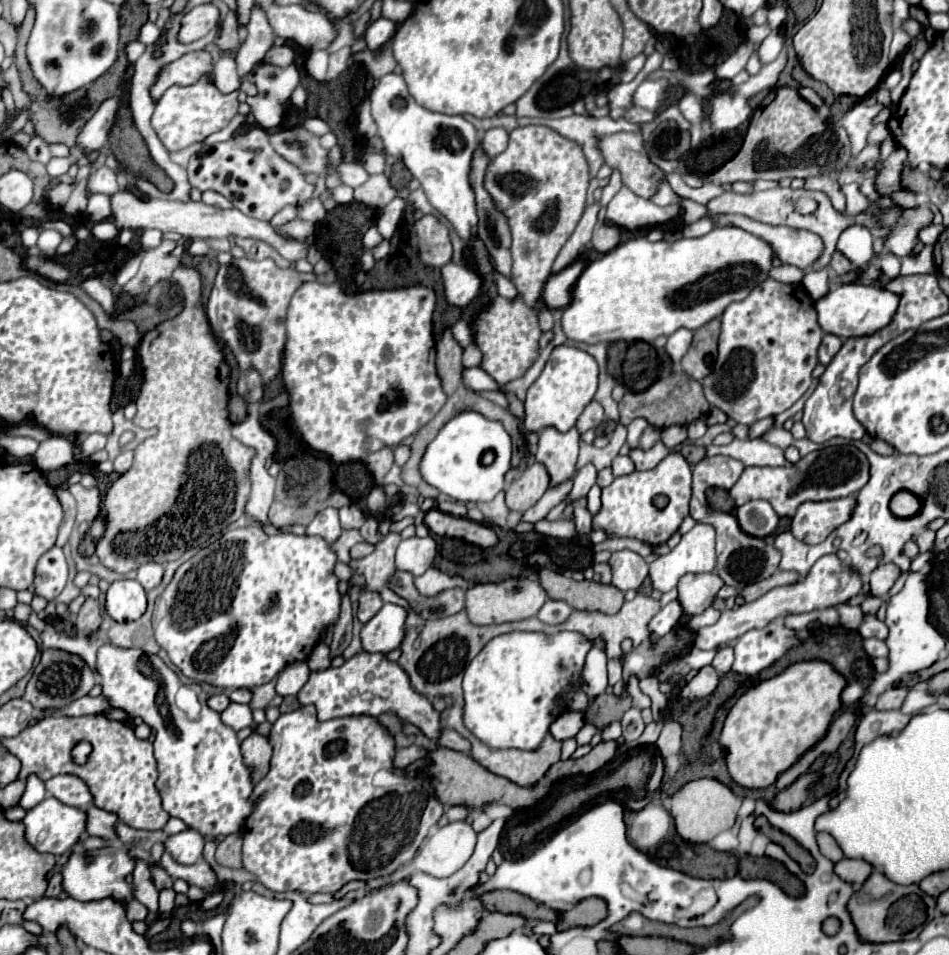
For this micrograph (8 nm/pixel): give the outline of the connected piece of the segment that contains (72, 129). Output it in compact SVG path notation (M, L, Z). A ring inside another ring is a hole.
M28 11L26 19L22 21L20 33L18 33L18 45L16 45L14 57L16 57L16 65L20 69L20 75L22 75L24 91L32 97L32 109L30 111L32 111L34 129L48 143L62 143L66 147L72 147L72 145L76 145L76 137L78 137L80 129L84 127L86 115L76 119L76 121L62 123L62 117L58 113L46 113L46 93L44 93L42 85L36 81L36 77L32 77L32 69L30 69L28 59L26 59L26 41L30 37L32 23L34 23L34 13Z

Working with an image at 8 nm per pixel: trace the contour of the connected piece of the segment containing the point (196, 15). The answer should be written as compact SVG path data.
M198 5L192 11L184 13L182 29L178 33L178 39L182 43L192 43L200 37L204 37L208 31L216 29L220 23L220 11L216 5Z

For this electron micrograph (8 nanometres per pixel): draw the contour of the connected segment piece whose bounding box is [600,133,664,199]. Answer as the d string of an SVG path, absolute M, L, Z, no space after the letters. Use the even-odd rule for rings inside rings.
M616 133L600 141L604 161L620 171L622 183L644 199L656 195L664 171L650 161L650 153L644 147L640 133Z

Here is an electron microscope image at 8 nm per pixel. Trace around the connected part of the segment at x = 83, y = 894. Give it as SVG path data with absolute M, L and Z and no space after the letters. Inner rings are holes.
M108 847L98 851L86 851L86 855L92 857L90 863L86 863L84 853L72 853L68 865L62 869L66 893L80 901L92 901L92 899L104 899L104 897L114 897L116 901L122 901L122 903L132 901L130 885L124 881L124 877L132 873L134 859L126 855L126 849L116 851L114 847Z

